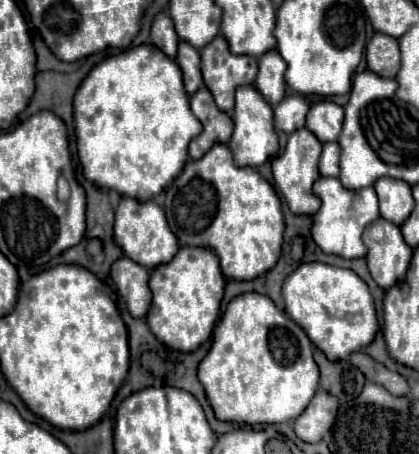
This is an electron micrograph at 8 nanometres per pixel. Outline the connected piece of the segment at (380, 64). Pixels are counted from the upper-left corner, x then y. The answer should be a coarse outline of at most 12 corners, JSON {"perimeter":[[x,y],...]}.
{"perimeter":[[374,33],[366,47],[368,69],[396,77],[400,69],[398,41]]}

